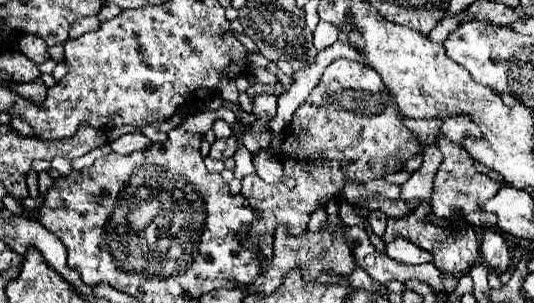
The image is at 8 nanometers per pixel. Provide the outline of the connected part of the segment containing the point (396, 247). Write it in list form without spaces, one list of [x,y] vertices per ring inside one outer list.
[[[397,237],[395,241],[387,243],[387,255],[399,263],[405,263],[405,265],[421,265],[421,263],[431,263],[433,261],[433,255],[429,255],[427,251],[419,249],[417,245],[409,243],[407,239],[403,237]]]

